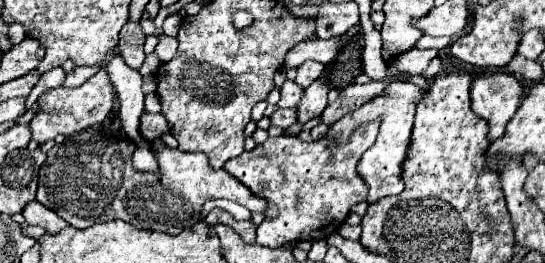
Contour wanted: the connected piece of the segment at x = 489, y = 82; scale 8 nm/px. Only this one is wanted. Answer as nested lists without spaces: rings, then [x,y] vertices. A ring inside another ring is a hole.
[[[510,74],[480,76],[472,82],[470,108],[492,124],[488,140],[494,142],[504,134],[508,120],[514,116],[522,96],[522,84]]]

